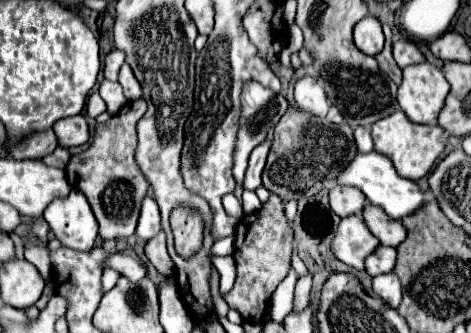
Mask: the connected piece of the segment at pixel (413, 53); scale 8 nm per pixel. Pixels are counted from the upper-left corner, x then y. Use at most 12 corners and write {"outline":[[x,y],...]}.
{"outline":[[397,40],[393,56],[399,68],[425,62],[411,40]]}

